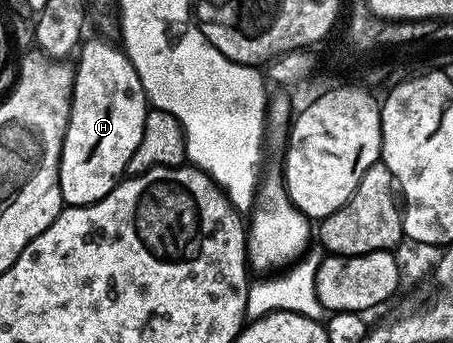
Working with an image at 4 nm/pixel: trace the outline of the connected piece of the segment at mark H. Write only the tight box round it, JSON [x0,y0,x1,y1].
[60,38,148,207]

